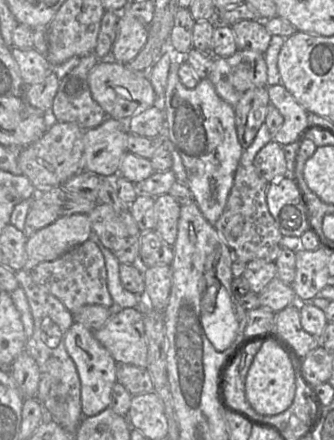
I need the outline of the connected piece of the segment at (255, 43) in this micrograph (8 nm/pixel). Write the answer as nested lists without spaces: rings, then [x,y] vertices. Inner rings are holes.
[[[243,20],[231,26],[238,50],[249,50],[264,54],[272,35],[266,30],[264,21]]]

